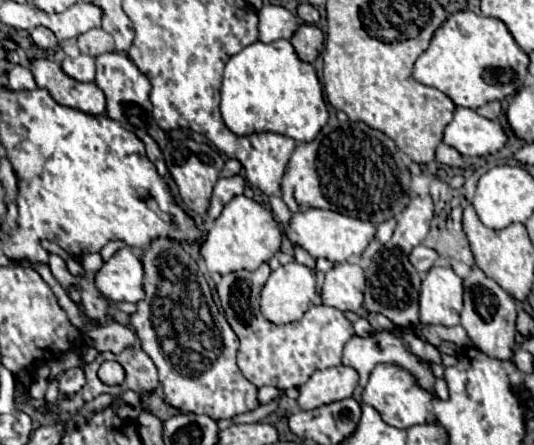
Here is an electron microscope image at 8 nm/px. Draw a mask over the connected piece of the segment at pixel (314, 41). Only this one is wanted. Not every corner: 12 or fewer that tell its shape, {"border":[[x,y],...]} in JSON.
{"border":[[301,25],[291,39],[297,55],[313,63],[323,51],[323,31]]}

